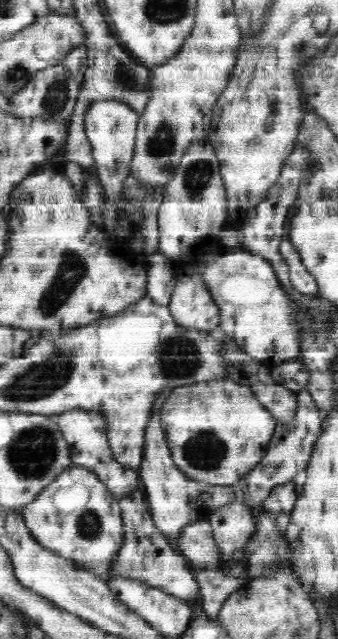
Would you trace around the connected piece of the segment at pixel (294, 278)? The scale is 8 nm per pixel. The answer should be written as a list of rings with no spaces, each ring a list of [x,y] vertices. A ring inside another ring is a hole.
[[[284,239],[279,249],[280,254],[282,254],[285,263],[289,267],[289,278],[292,287],[296,288],[301,294],[318,295],[319,289],[315,276],[307,270],[291,241]]]

